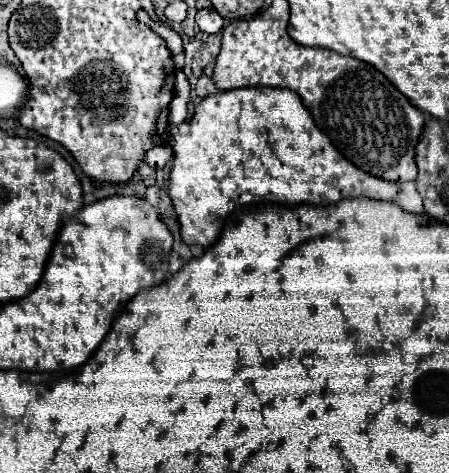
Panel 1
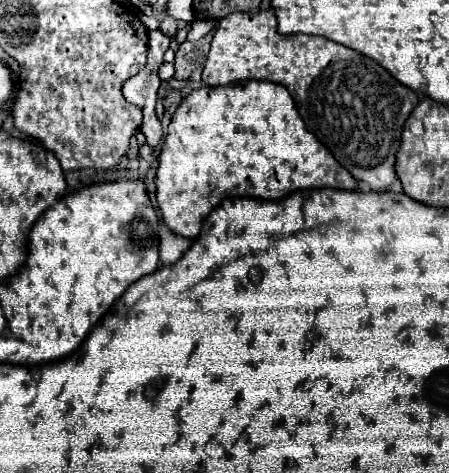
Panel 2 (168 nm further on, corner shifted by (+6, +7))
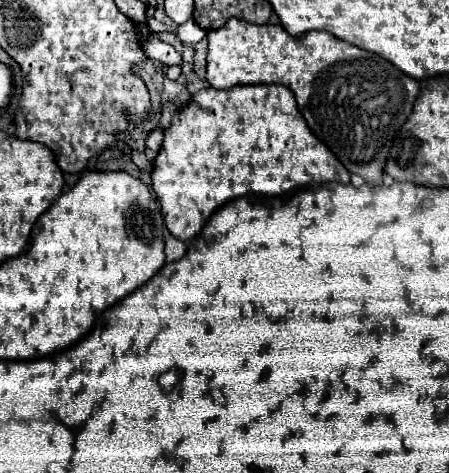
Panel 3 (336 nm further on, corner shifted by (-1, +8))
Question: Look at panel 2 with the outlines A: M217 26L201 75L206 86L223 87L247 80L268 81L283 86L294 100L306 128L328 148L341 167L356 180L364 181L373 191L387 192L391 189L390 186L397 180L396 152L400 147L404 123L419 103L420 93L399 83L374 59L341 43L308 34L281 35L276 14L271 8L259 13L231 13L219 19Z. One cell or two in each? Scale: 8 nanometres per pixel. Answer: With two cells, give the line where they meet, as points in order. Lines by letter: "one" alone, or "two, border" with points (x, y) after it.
A: one

